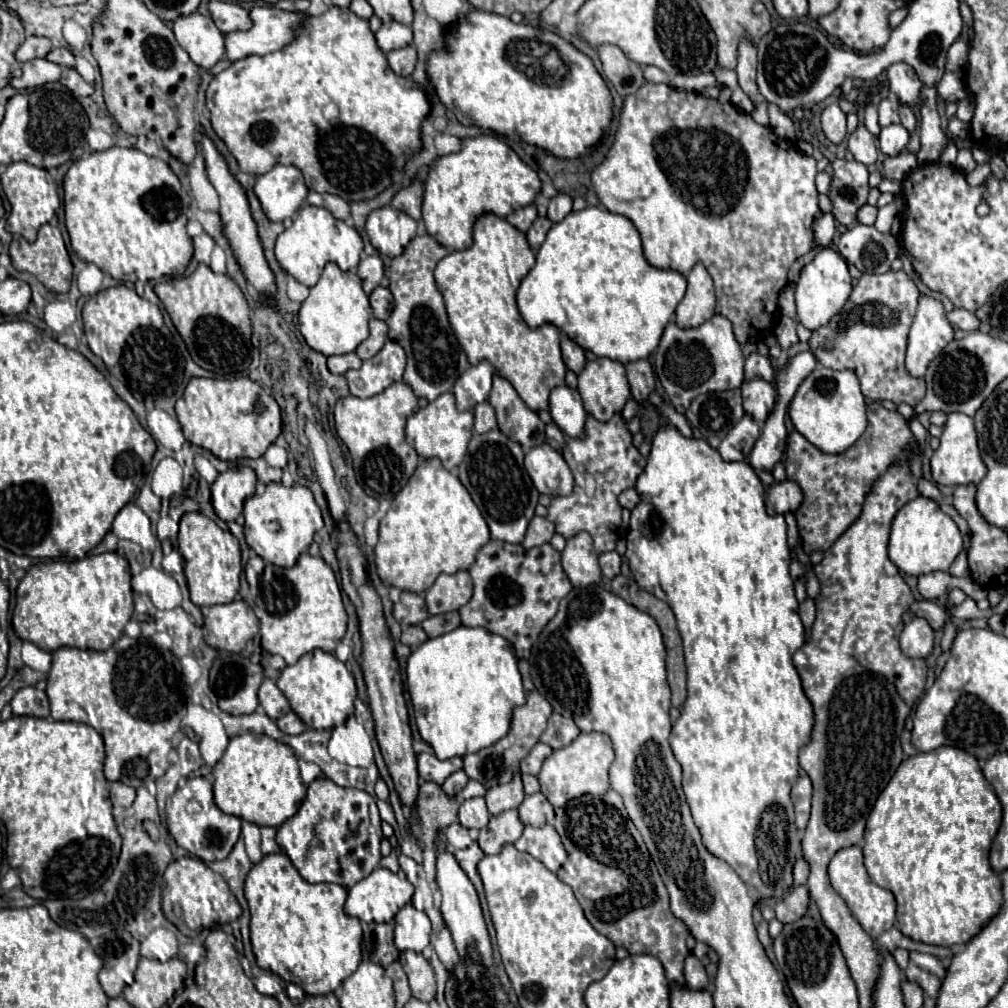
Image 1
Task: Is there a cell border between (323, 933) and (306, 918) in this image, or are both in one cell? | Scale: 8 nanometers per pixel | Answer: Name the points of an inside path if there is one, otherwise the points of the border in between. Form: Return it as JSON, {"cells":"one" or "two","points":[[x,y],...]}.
{"cells":"one","points":[[313,929]]}

